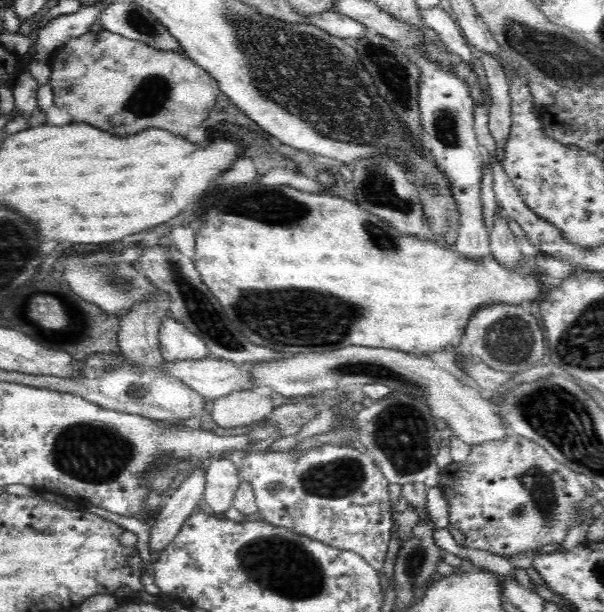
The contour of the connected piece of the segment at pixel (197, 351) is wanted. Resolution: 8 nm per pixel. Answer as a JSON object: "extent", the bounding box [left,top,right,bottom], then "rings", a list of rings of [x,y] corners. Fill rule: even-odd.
{"extent":[158,314,211,362],"rings":[[[170,314],[163,317],[158,338],[159,349],[167,362],[201,360],[211,355],[203,339],[173,319]]]}

